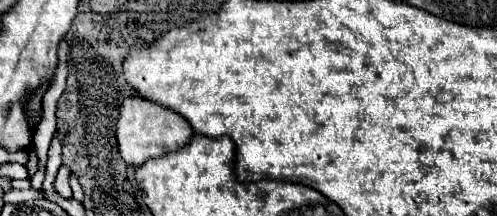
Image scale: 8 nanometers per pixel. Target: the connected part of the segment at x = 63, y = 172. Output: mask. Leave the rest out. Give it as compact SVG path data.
M60 166L60 170L58 170L58 176L56 176L56 180L54 180L54 190L56 190L56 194L58 196L62 196L62 198L72 198L72 190L70 190L70 184L68 184L68 176L70 176L70 170L66 168L66 166Z

